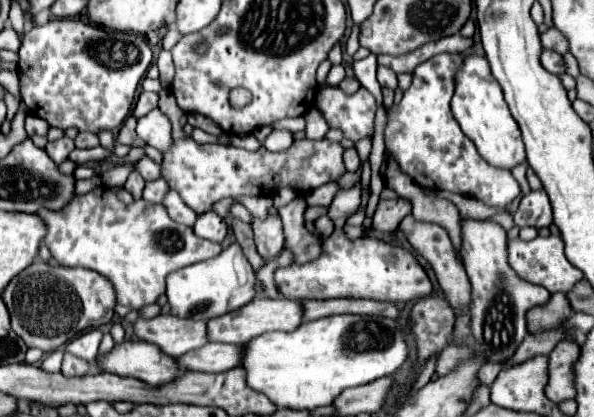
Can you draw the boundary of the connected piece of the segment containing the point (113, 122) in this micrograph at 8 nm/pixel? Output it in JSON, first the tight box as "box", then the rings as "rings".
{"box":[20,20,152,132],"rings":[[[50,20],[24,34],[20,46],[20,86],[28,110],[56,128],[116,132],[132,110],[138,82],[144,78],[152,50],[142,34],[116,32],[86,20]]]}

